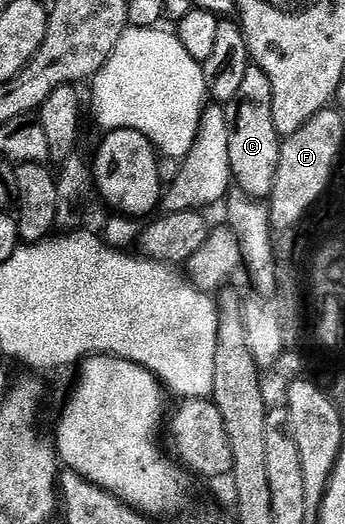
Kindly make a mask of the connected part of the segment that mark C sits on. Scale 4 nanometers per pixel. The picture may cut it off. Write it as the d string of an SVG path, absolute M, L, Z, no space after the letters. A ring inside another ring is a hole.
M250 65L244 72L244 80L240 83L238 97L232 103L232 113L229 115L228 151L233 174L233 185L241 193L255 199L266 200L274 193L274 181L278 175L278 161L282 143L276 132L276 124L272 124L272 84L268 76L258 66Z

